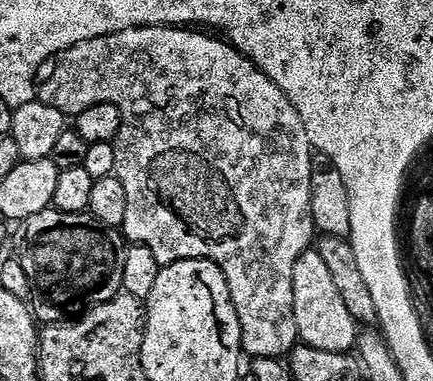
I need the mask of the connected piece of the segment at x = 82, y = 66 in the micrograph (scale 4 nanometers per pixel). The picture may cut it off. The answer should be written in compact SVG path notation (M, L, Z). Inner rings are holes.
M140 26L139 28L131 28L123 32L115 32L107 36L99 36L95 40L87 40L75 44L70 50L65 51L56 59L57 67L49 74L49 79L44 83L43 81L39 86L39 100L48 106L54 106L60 110L78 111L91 108L91 104L99 104L100 102L110 102L119 108L119 112L123 116L123 128L119 132L119 136L112 142L115 148L115 173L119 180L123 180L123 189L127 192L127 220L123 227L123 234L130 243L138 246L146 246L151 248L151 252L155 252L155 260L159 260L161 267L169 266L173 262L179 262L183 258L206 258L207 261L213 262L223 272L223 276L229 285L231 292L231 300L237 309L239 316L239 324L241 325L241 348L242 351L250 359L255 358L279 358L284 359L288 354L293 351L294 346L298 345L299 339L297 337L297 325L295 324L295 264L299 260L299 256L303 256L303 252L310 249L315 242L315 227L313 224L313 217L311 216L311 180L313 179L313 172L315 169L315 159L313 145L309 143L307 136L307 128L303 128L303 120L299 116L299 112L295 112L295 108L291 104L291 100L287 100L284 92L274 84L271 79L267 77L262 70L258 70L257 65L250 59L240 54L236 48L228 41L222 40L220 37L212 38L212 33L198 32L193 28L174 28L171 26Z

